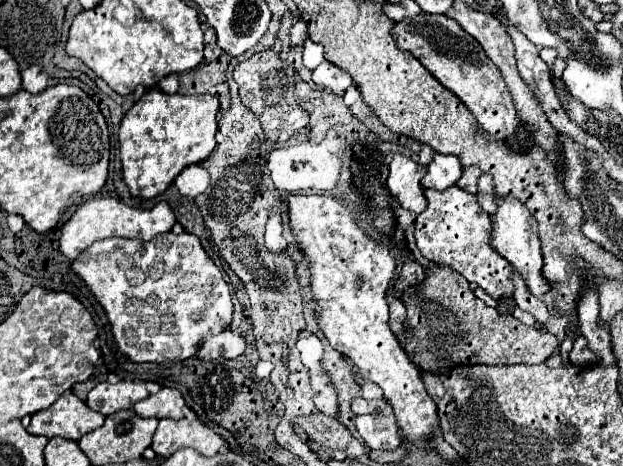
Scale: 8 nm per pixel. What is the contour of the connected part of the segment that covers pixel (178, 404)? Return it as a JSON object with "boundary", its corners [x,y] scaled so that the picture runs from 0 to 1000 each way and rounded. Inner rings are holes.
{"boundary":[[[260,830],[254,843],[215,869],[215,882],[225,895],[250,895],[250,899],[260,899],[260,895],[292,899],[295,895],[292,878],[295,878],[295,852],[279,830]]]}

